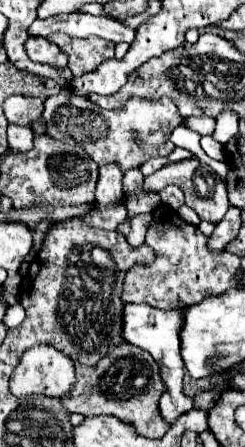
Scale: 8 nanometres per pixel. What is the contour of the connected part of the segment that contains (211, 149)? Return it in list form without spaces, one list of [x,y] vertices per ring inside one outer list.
[[[202,136],[202,150],[214,160],[226,160],[224,148],[212,136]]]

